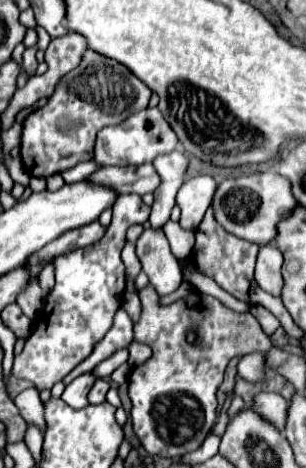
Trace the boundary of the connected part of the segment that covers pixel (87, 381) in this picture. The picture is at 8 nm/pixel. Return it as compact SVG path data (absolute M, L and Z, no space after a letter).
M85 373L85 375L77 377L75 381L71 381L71 383L65 387L61 399L63 399L69 407L73 407L73 409L83 409L83 407L87 407L87 405L89 405L87 393L89 393L93 381L95 381L95 377L93 377L91 373Z

